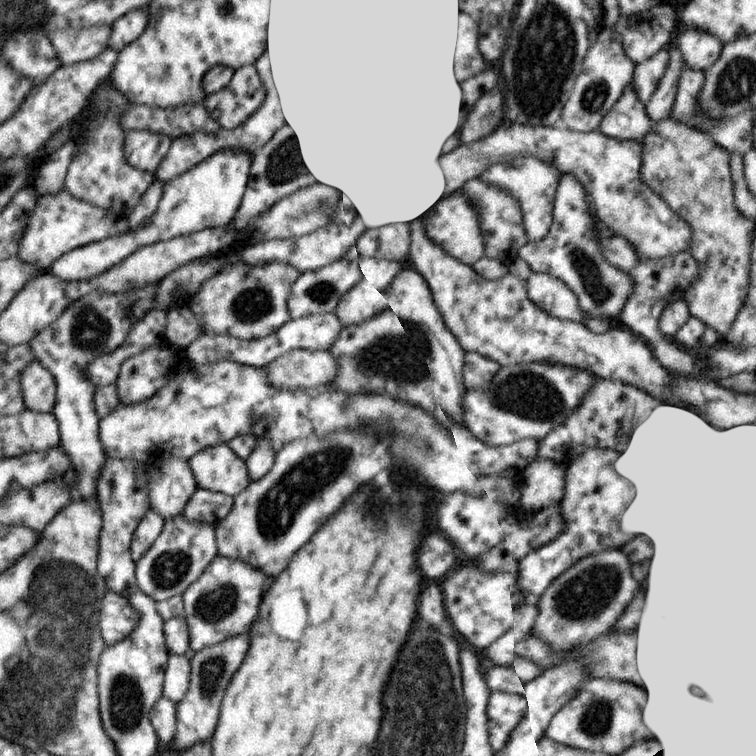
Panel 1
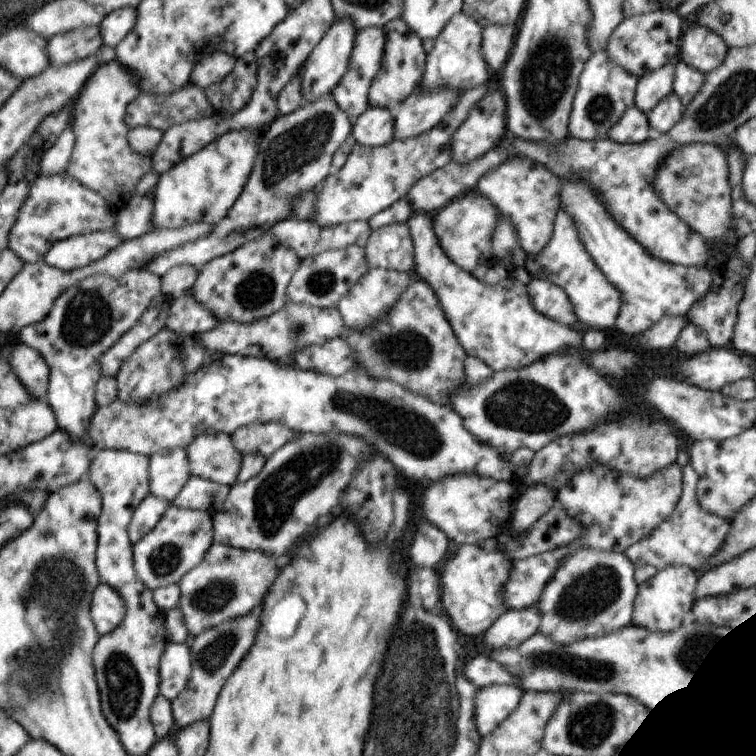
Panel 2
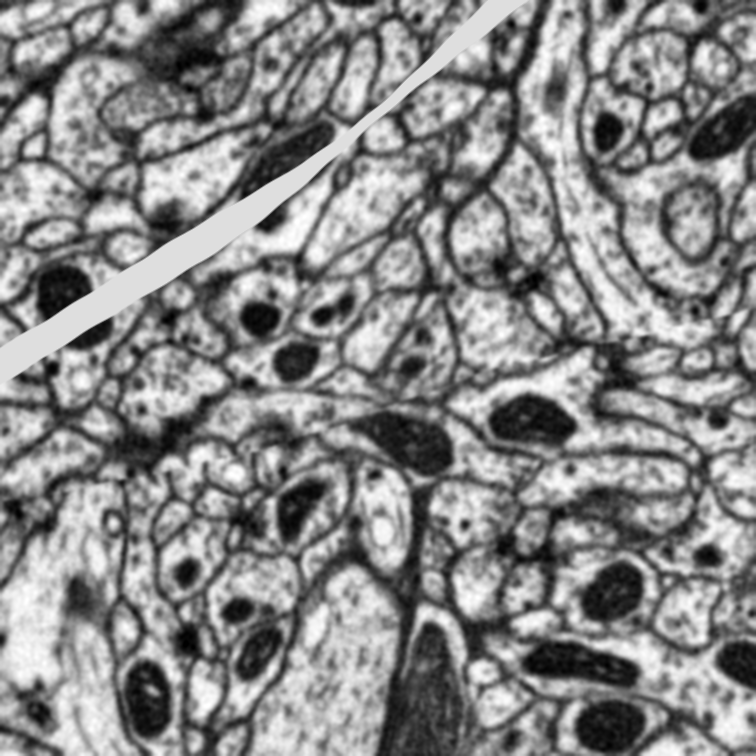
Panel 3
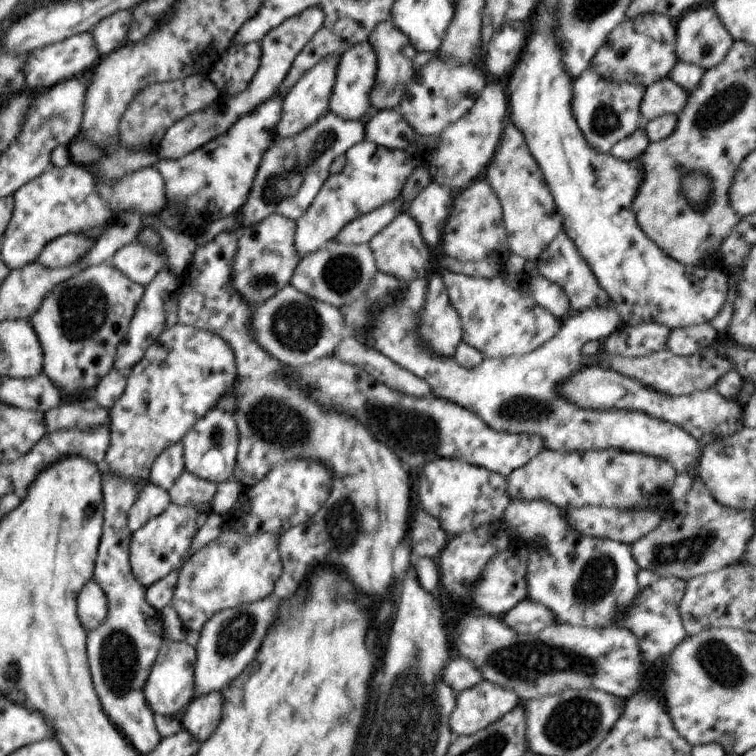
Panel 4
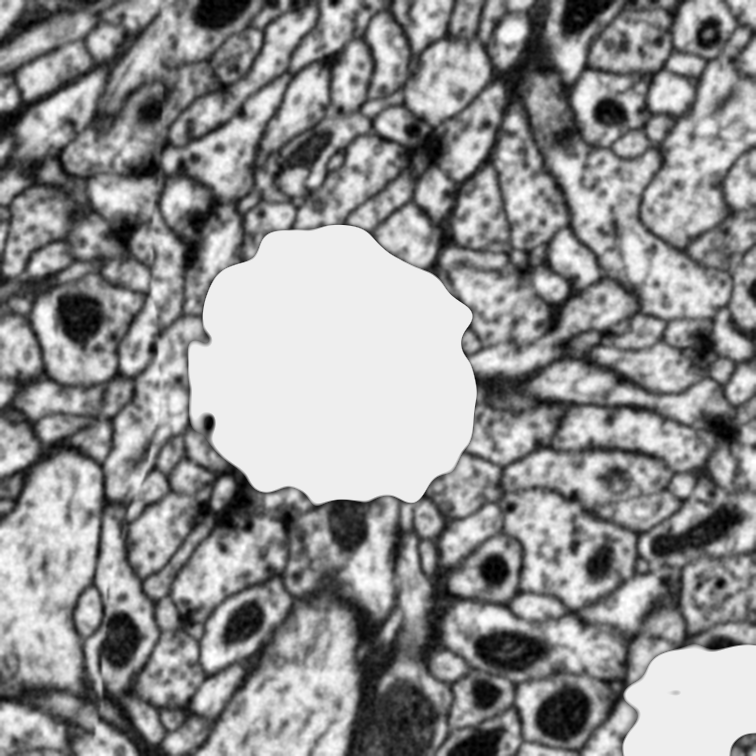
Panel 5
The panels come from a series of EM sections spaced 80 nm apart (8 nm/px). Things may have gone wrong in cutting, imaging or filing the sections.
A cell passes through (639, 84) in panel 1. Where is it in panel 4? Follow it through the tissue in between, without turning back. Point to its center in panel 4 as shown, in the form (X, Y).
(665, 97)

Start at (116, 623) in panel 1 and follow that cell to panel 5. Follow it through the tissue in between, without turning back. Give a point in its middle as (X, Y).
(88, 618)

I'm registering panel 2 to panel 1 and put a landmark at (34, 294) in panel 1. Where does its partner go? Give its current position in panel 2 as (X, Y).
(31, 286)

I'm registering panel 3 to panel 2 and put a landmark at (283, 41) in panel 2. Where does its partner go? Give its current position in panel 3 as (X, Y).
(277, 47)

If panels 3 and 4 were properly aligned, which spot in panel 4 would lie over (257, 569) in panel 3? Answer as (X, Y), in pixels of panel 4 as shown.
(232, 557)

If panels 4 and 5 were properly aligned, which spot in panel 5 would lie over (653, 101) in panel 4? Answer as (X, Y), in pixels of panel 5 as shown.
(654, 92)

